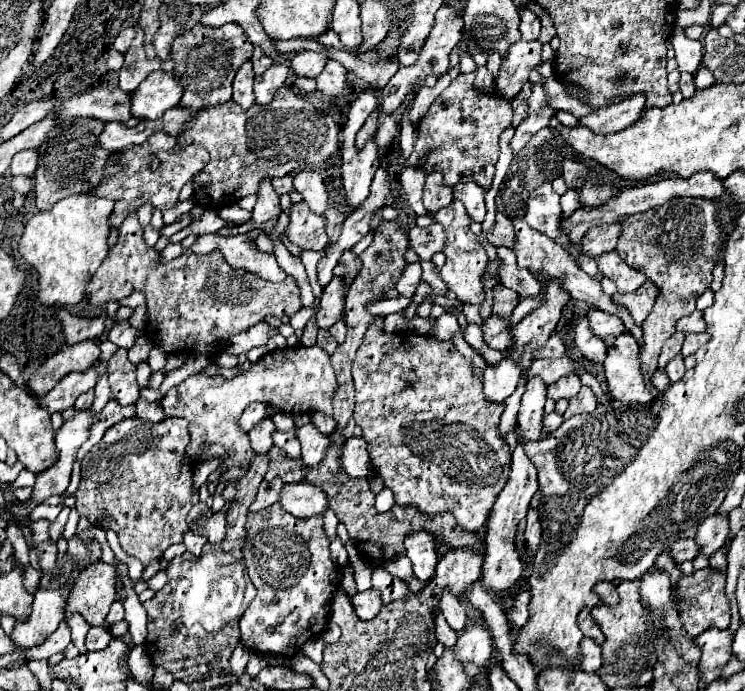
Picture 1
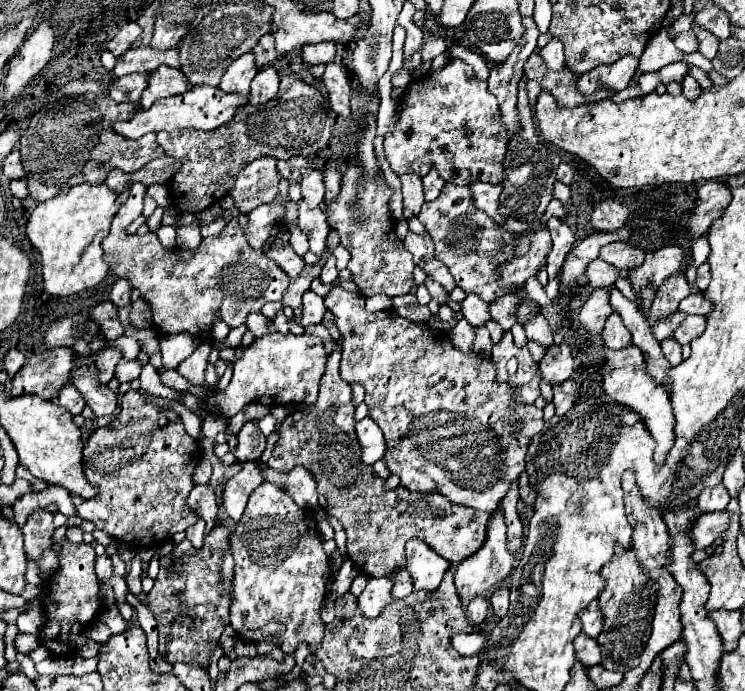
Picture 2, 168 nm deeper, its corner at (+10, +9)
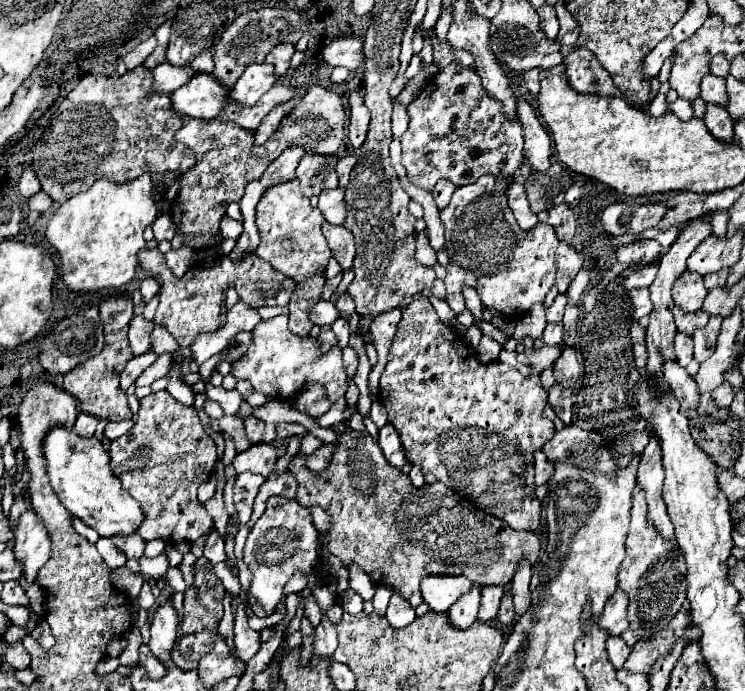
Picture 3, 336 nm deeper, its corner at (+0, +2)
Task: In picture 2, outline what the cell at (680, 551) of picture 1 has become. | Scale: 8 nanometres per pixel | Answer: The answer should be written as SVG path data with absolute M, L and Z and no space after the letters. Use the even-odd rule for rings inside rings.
M713 512L713 514L701 514L691 526L687 536L691 538L693 546L697 550L703 550L711 546L719 534L727 528L729 522L729 512Z

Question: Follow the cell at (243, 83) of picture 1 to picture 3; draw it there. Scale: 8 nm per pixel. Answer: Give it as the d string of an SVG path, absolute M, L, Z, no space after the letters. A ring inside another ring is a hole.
M267 63L249 65L239 77L239 81L233 85L229 97L231 101L239 101L241 105L255 105L259 97L273 87L273 83L275 83L275 73L271 65Z

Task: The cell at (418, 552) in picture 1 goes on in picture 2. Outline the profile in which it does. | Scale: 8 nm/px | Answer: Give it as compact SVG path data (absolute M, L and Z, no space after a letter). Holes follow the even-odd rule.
M411 538L405 544L405 552L407 568L413 578L413 590L435 590L441 584L441 578L449 568L449 562L437 556L435 550L425 546L425 542L417 538Z

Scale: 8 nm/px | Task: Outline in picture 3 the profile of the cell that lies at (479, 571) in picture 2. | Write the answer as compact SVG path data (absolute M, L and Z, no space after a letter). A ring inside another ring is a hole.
M473 587L469 593L465 593L447 613L449 621L455 629L469 629L477 621L477 609L481 599L481 587Z

